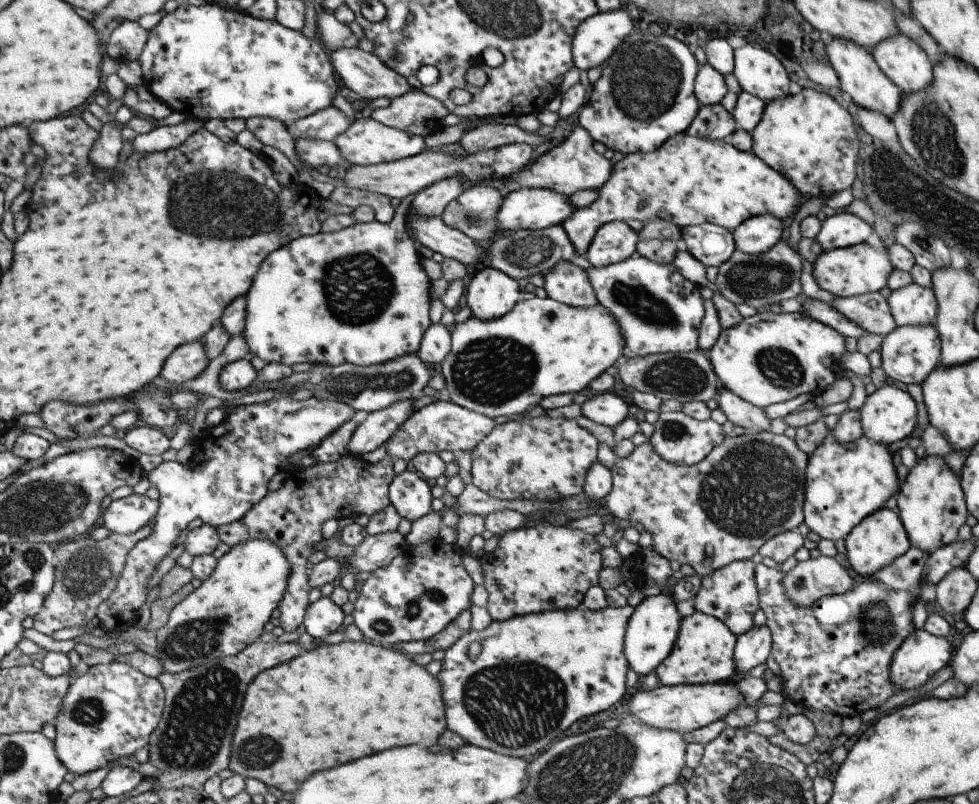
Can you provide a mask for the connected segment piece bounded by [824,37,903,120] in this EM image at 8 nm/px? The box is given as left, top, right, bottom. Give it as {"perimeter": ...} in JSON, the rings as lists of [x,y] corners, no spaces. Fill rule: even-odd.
{"perimeter":[[[831,37],[831,40],[824,44],[824,50],[830,67],[835,71],[840,82],[840,90],[849,94],[852,102],[859,108],[871,109],[890,118],[897,112],[902,93],[900,88],[889,80],[882,70],[875,64],[869,50],[859,46],[853,41]]]}

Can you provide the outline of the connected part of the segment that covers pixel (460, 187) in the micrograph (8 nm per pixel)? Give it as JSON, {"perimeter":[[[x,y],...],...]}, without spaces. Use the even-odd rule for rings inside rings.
{"perimeter":[[[458,176],[441,179],[424,191],[421,191],[412,201],[411,214],[425,215],[428,217],[442,216],[444,210],[469,184]]]}

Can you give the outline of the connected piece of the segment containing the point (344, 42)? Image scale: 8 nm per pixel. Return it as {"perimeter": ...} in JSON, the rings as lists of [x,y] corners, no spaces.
{"perimeter":[[[318,11],[315,15],[315,24],[322,42],[328,48],[328,52],[333,49],[358,48],[360,40],[357,40],[357,36],[351,32],[348,24],[335,19],[333,11]]]}

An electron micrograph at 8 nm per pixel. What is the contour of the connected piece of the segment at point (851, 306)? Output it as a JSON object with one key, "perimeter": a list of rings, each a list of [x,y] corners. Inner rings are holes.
{"perimeter":[[[801,256],[800,259],[802,260],[802,269],[800,274],[800,285],[802,290],[801,294],[805,298],[817,299],[824,302],[827,306],[837,310],[837,312],[840,312],[848,321],[851,321],[861,330],[864,330],[865,333],[873,333],[882,337],[887,333],[890,333],[896,327],[887,301],[883,298],[883,296],[881,296],[879,291],[873,291],[852,297],[838,297],[832,295],[831,293],[821,290],[816,285],[816,282],[811,274],[811,263],[801,258]]]}

